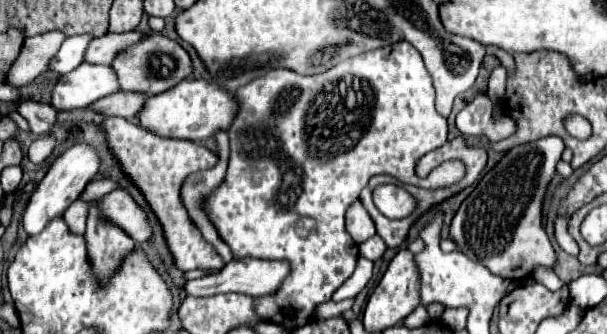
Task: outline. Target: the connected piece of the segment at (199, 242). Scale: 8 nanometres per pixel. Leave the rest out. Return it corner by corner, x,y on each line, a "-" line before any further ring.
109,117
103,123
103,127
107,133
109,145
113,149
113,155
119,159
123,171
133,179
133,183
143,191
151,209
159,217
165,237
167,237
167,245
175,257
177,269
181,269
181,271
191,271
191,269
219,271
219,269
223,269
225,267
223,257
217,251
213,251
215,247
211,243
203,241
201,231
193,225
193,221
189,219
189,213
181,201
181,187
183,187
185,179
191,173
215,167
217,155
195,141
161,137
161,135
141,127
139,123
123,119
123,117

